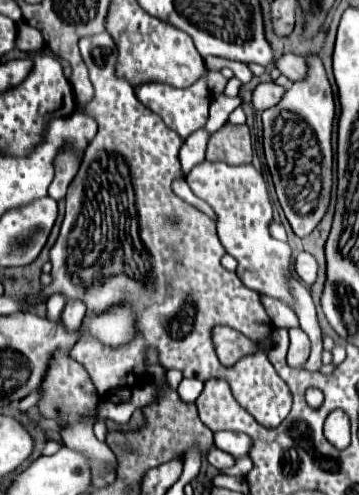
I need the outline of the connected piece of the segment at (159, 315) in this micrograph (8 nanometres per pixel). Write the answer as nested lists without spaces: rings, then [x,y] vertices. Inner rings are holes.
[[[107,31],[79,39],[79,49],[95,87],[95,97],[83,107],[83,111],[97,119],[99,131],[85,149],[79,173],[69,185],[65,197],[65,219],[57,241],[51,247],[53,283],[43,289],[43,297],[47,299],[57,291],[65,293],[67,299],[77,297],[85,301],[87,315],[101,315],[111,303],[130,299],[136,315],[137,335],[133,343],[119,349],[109,349],[93,337],[83,337],[70,351],[70,356],[87,369],[97,393],[103,397],[117,387],[135,387],[135,383],[139,383],[147,373],[147,351],[153,349],[159,353],[159,365],[163,369],[177,369],[183,377],[199,381],[225,379],[231,385],[233,397],[245,411],[249,411],[261,425],[277,427],[289,415],[291,393],[267,357],[267,351],[273,345],[273,325],[261,305],[261,295],[247,289],[237,273],[231,273],[221,265],[221,257],[227,251],[217,237],[215,221],[199,209],[187,205],[171,191],[171,181],[183,177],[179,165],[179,147],[183,145],[183,139],[175,131],[167,129],[161,117],[141,105],[133,87],[115,73],[117,47]],[[171,217],[177,217],[179,223],[171,225]],[[215,325],[233,327],[255,345],[265,345],[265,348],[245,356],[232,367],[225,367],[219,363],[209,335]]]

